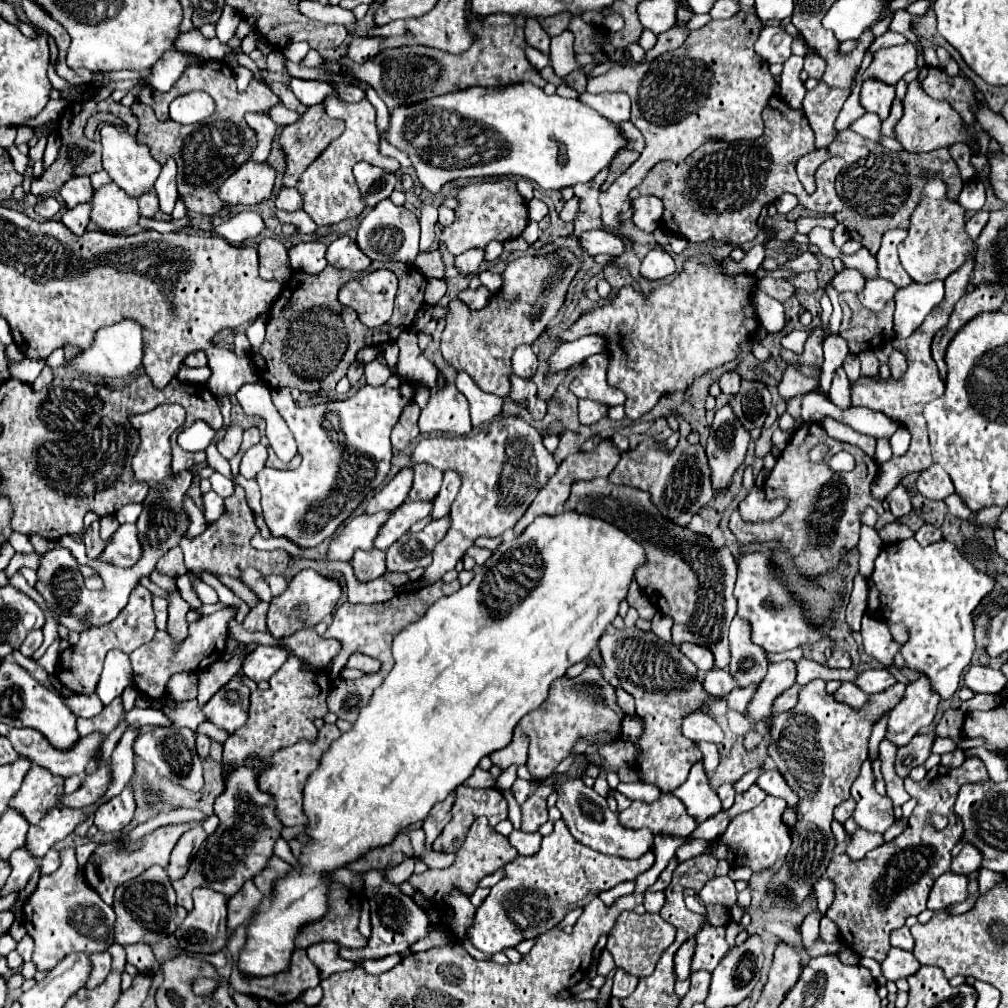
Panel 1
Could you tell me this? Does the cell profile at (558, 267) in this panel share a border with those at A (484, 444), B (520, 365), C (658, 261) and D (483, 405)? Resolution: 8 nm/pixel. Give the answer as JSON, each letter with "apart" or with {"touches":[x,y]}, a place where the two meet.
{"A":"apart","B":{"touches":[513,352]},"C":"apart","D":{"touches":[479,386]}}

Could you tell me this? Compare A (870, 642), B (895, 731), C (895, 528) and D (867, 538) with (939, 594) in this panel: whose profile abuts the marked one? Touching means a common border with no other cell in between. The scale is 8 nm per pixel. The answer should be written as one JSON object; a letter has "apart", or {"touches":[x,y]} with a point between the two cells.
{"A":{"touches":[876,617]},"B":{"touches":[931,684]},"C":{"touches":[898,541]},"D":{"touches":[874,561]}}

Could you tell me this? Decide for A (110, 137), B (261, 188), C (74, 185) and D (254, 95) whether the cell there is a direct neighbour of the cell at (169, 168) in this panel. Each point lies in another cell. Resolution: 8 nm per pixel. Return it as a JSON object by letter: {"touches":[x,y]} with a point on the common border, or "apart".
{"A":{"touches":[157,178]},"B":"apart","C":"apart","D":{"touches":[176,173]}}

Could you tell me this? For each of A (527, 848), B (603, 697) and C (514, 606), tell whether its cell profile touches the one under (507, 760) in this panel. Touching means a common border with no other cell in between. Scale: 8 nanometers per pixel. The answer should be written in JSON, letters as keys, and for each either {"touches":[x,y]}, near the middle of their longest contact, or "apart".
{"A":"apart","B":{"touches":[527,742]},"C":{"touches":[507,744]}}

